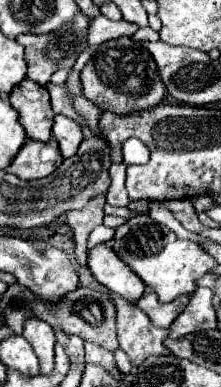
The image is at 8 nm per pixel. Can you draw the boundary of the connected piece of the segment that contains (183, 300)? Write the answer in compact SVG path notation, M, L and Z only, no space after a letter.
M153 292L143 294L141 302L137 302L137 306L141 306L141 310L151 318L151 322L159 328L169 328L173 324L173 320L183 312L183 308L189 304L191 296L179 296L173 302L161 304L157 300L157 296L153 296Z

